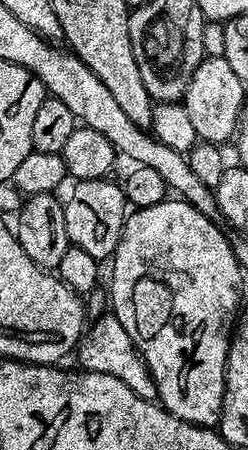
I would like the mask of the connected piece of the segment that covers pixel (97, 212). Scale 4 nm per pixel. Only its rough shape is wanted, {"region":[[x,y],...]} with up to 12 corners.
{"region":[[83,180],[64,199],[66,236],[112,259],[127,217],[120,185]]}

